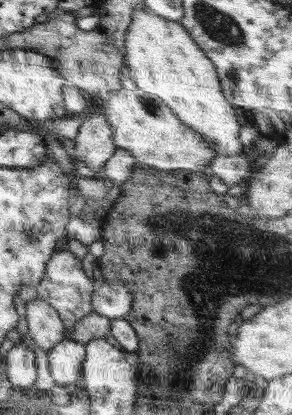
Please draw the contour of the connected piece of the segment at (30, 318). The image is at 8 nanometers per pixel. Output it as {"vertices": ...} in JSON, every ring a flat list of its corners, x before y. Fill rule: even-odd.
{"vertices":[[37,299,27,302,26,320,31,340,43,352,49,352,57,342,66,338,66,328,57,310,49,306,45,300]]}

